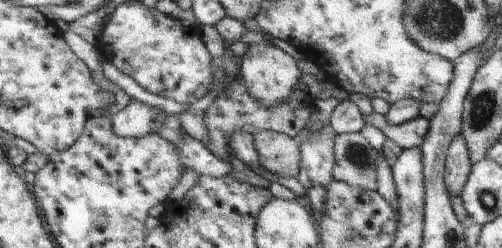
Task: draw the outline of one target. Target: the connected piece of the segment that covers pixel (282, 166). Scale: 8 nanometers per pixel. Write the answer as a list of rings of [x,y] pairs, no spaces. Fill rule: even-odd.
[[[257,132],[255,148],[261,158],[261,166],[279,176],[299,176],[303,168],[303,150],[297,138],[279,132]]]

